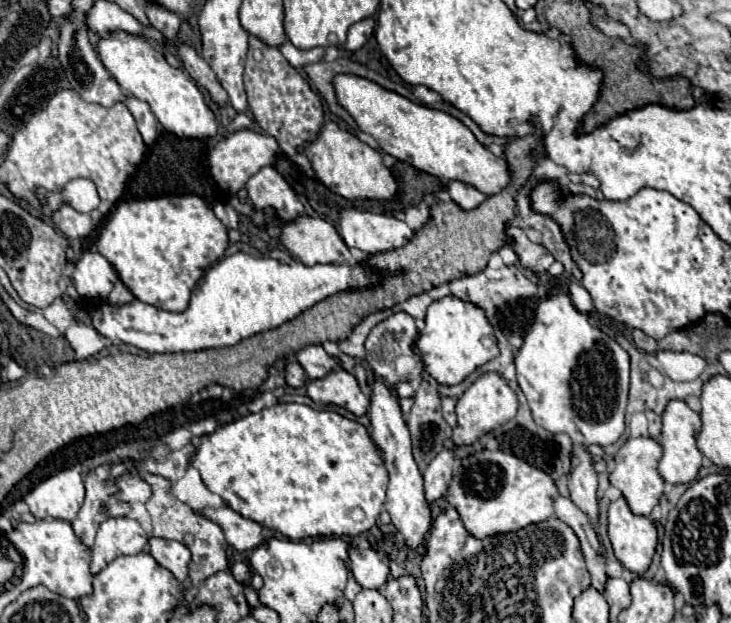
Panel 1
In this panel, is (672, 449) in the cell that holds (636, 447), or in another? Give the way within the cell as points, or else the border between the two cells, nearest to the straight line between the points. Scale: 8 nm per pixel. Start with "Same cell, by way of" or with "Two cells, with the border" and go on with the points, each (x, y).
Two cells, with the border (658, 439), (663, 449), (663, 457), (659, 462), (658, 471), (660, 472), (661, 478), (663, 478), (663, 480), (666, 483)

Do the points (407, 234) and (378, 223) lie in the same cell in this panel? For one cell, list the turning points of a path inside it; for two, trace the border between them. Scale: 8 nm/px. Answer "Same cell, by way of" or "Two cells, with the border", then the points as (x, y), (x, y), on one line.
Same cell, by way of (402, 230)

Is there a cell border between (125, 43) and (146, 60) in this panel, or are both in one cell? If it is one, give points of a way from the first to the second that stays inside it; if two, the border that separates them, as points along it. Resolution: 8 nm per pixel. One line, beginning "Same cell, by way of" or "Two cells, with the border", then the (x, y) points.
Same cell, by way of (147, 54)

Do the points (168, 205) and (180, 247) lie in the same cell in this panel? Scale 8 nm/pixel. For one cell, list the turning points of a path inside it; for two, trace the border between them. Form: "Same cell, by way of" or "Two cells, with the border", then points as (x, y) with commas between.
Same cell, by way of (180, 225)

